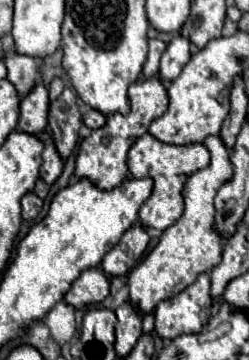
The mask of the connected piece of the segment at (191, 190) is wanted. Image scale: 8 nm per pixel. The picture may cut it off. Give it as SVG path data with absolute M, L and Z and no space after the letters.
M208 136L202 142L210 152L210 164L194 174L188 176L182 196L184 196L184 212L176 224L164 230L160 242L154 246L154 250L128 274L128 286L130 286L130 302L134 308L146 312L152 312L160 300L172 298L180 290L188 288L198 274L210 272L214 266L220 264L222 258L222 234L214 228L214 196L220 190L224 182L232 178L232 162L230 152L220 142L220 136Z

